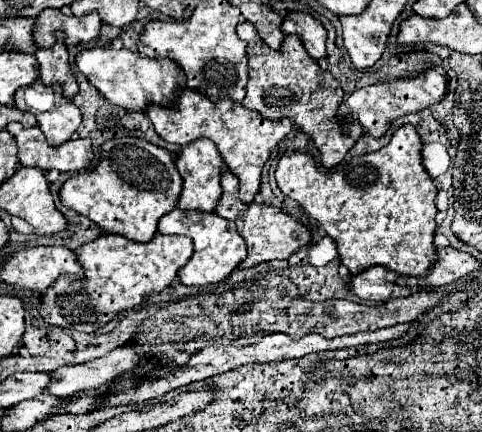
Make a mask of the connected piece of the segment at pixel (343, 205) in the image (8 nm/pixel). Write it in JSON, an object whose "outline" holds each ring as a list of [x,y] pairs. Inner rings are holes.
{"outline":[[[403,125],[393,133],[391,141],[383,149],[353,157],[351,177],[347,177],[341,169],[321,171],[317,169],[315,161],[303,163],[303,155],[309,155],[309,153],[299,153],[299,151],[285,151],[285,155],[279,159],[275,177],[277,177],[279,189],[287,197],[295,199],[309,215],[313,215],[317,223],[327,231],[327,235],[335,239],[339,249],[339,259],[349,269],[351,275],[357,275],[371,265],[381,265],[401,275],[423,277],[435,265],[433,235],[437,227],[435,225],[437,207],[433,199],[437,195],[437,187],[433,185],[433,179],[427,175],[421,163],[421,147],[423,143],[415,127]]]}

